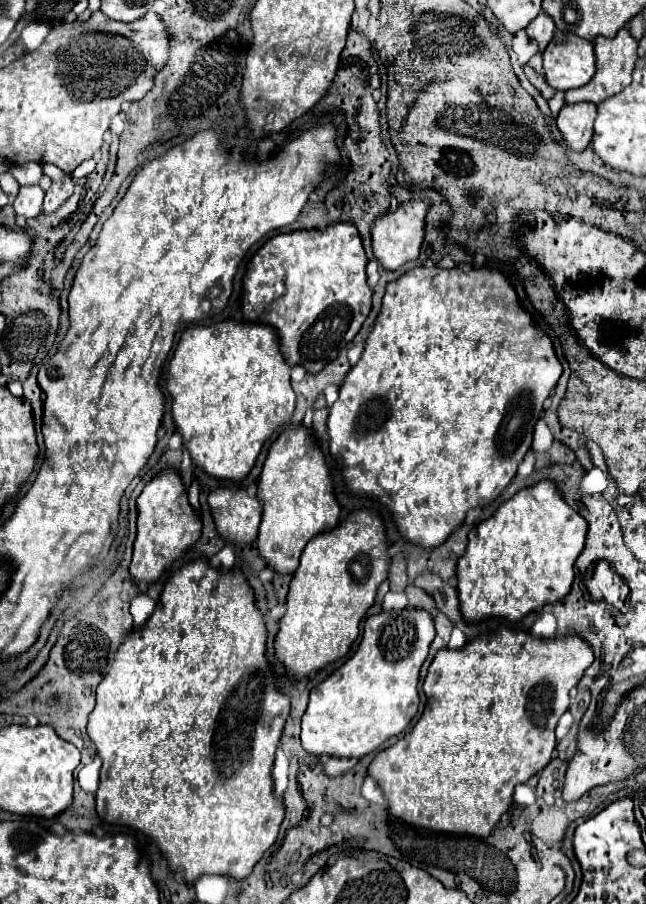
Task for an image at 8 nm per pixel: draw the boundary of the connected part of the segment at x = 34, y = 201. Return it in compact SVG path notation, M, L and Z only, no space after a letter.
M22 186L12 206L16 216L36 218L38 214L42 214L42 200L44 200L44 190L40 186Z

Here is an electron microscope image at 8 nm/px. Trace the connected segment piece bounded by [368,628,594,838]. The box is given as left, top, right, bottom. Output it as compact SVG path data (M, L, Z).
M508 628L480 636L462 650L440 650L422 686L426 708L420 720L410 734L378 752L368 766L368 776L378 782L388 800L388 820L400 820L434 832L490 836L500 816L512 806L514 786L536 776L552 760L558 718L568 710L570 690L592 662L592 648L580 636L542 640Z

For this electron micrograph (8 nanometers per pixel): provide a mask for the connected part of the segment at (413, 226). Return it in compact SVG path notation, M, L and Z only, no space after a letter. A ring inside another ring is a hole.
M414 200L404 206L398 206L396 212L388 212L386 216L380 216L378 222L374 222L372 228L372 250L376 260L384 270L398 270L410 260L416 260L420 254L420 246L424 240L424 218L428 212L428 202Z

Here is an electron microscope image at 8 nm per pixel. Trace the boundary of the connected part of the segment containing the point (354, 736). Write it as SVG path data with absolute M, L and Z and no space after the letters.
M406 608L406 610L400 610L400 612L380 612L376 616L370 616L366 622L364 622L364 638L358 646L358 650L354 652L354 656L350 660L344 662L344 666L340 666L338 670L334 670L324 682L320 682L312 692L310 692L310 704L306 708L306 714L302 716L302 748L314 756L322 756L322 754L328 754L328 756L338 756L338 758L362 758L370 752L374 752L376 748L380 748L388 738L392 736L398 736L400 732L406 730L406 726L410 724L410 720L416 716L418 712L418 674L420 674L420 666L422 662L426 660L428 656L428 646L430 642L434 640L434 622L432 622L432 616L424 610L416 610L416 608Z

